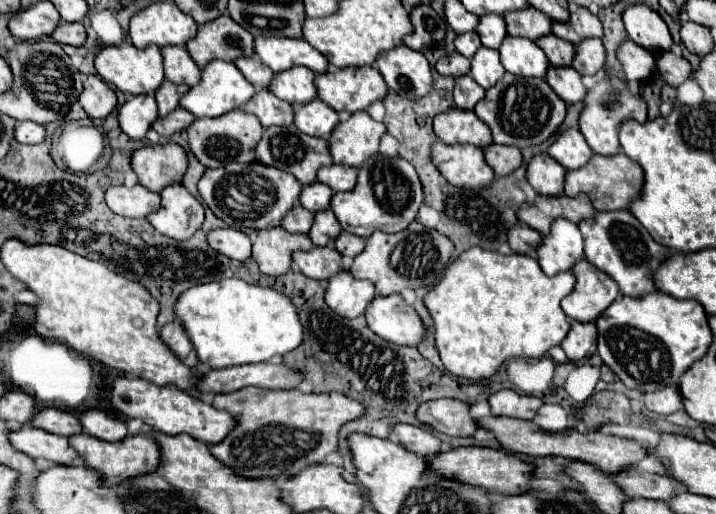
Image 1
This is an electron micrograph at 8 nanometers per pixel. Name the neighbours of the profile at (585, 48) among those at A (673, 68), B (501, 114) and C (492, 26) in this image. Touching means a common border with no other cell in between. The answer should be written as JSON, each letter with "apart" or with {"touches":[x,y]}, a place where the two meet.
{"A":"apart","B":"apart","C":"apart"}

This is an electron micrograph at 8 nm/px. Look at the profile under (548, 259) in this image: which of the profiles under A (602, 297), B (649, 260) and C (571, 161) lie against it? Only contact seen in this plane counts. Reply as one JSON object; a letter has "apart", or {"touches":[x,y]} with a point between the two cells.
{"A":{"touches":[576,263]},"B":{"touches":[583,240]},"C":"apart"}

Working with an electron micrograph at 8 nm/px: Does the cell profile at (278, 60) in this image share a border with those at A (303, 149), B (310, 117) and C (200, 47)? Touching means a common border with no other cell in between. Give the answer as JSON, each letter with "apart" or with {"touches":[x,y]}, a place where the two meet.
{"A":"apart","B":"apart","C":{"touches":[255,48]}}

